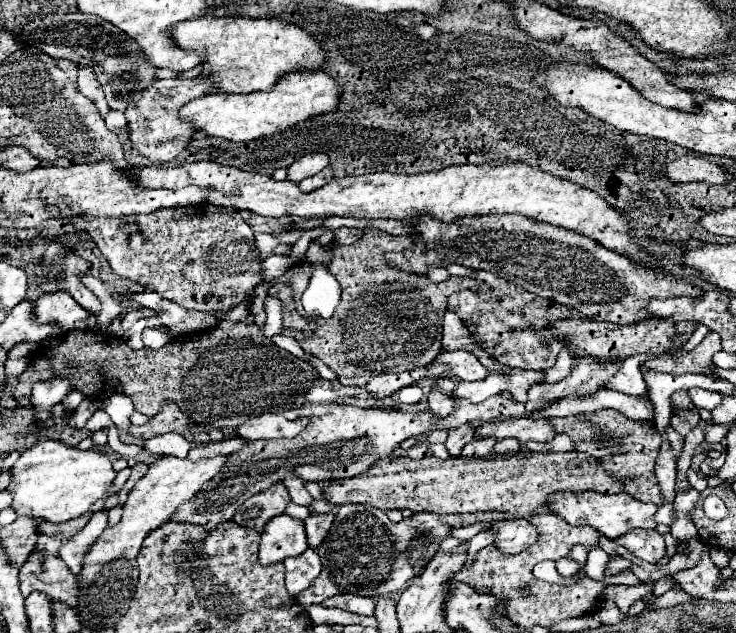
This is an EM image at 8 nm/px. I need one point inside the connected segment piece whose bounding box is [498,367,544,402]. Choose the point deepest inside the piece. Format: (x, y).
(518, 379)

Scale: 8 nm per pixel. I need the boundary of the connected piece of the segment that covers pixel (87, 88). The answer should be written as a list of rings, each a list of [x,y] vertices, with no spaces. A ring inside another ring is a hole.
[[[80,66],[78,68],[78,88],[80,88],[80,92],[84,96],[92,98],[96,102],[100,114],[106,116],[106,112],[110,108],[108,108],[108,104],[104,100],[104,90],[102,90],[102,86],[100,86],[100,82],[98,82],[98,78],[96,78],[96,74],[94,74],[94,70],[90,66]]]

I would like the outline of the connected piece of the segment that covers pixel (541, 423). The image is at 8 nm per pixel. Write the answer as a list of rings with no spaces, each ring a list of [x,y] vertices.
[[[518,418],[510,422],[496,422],[496,424],[484,424],[482,428],[476,430],[476,438],[486,438],[494,436],[498,440],[502,438],[518,438],[520,444],[526,444],[528,440],[536,442],[552,442],[556,436],[556,430],[552,426],[552,418]]]

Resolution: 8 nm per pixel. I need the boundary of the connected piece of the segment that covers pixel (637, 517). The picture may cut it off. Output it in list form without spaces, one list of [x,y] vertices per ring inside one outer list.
[[[590,490],[578,492],[578,494],[576,492],[558,492],[558,494],[550,496],[548,506],[552,508],[554,514],[562,516],[568,524],[592,526],[612,540],[634,528],[656,528],[656,522],[654,522],[656,506],[644,504],[626,492],[620,492],[620,494],[600,494],[600,492],[590,492]]]

